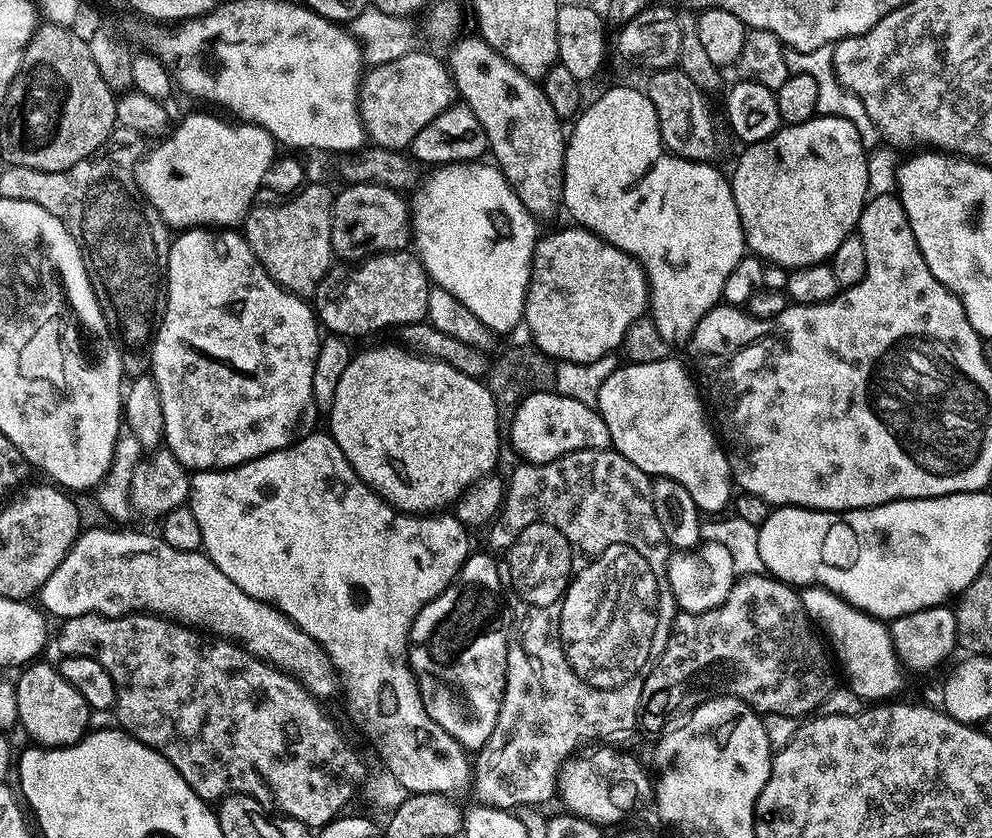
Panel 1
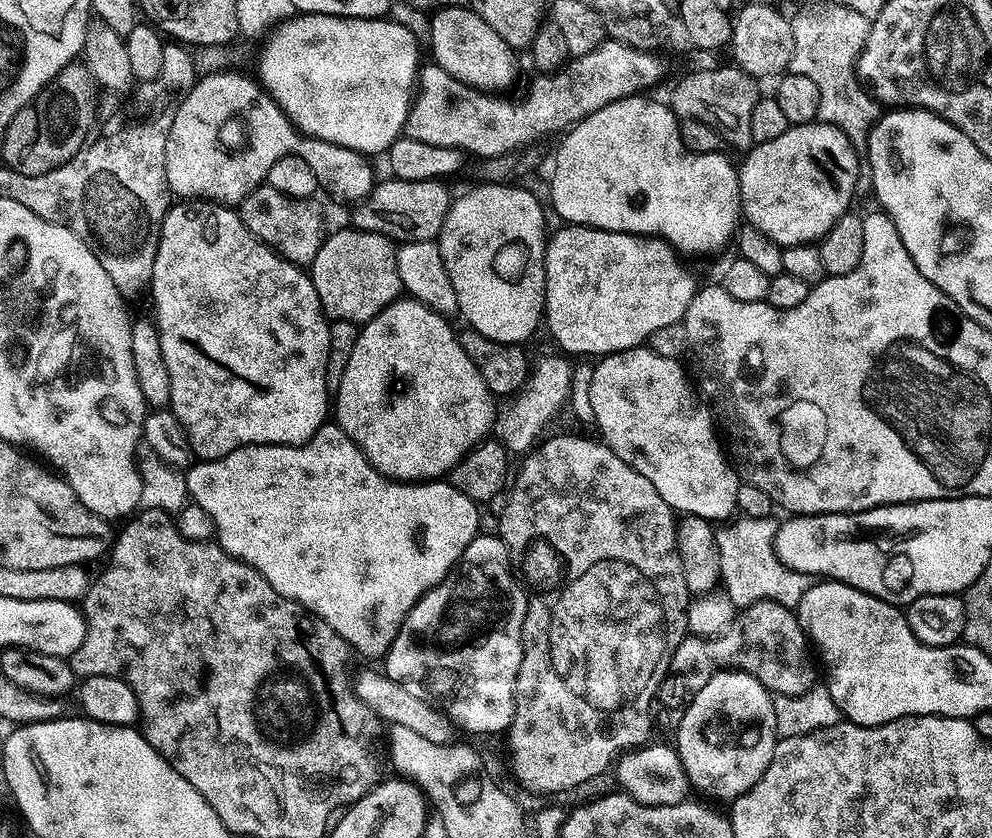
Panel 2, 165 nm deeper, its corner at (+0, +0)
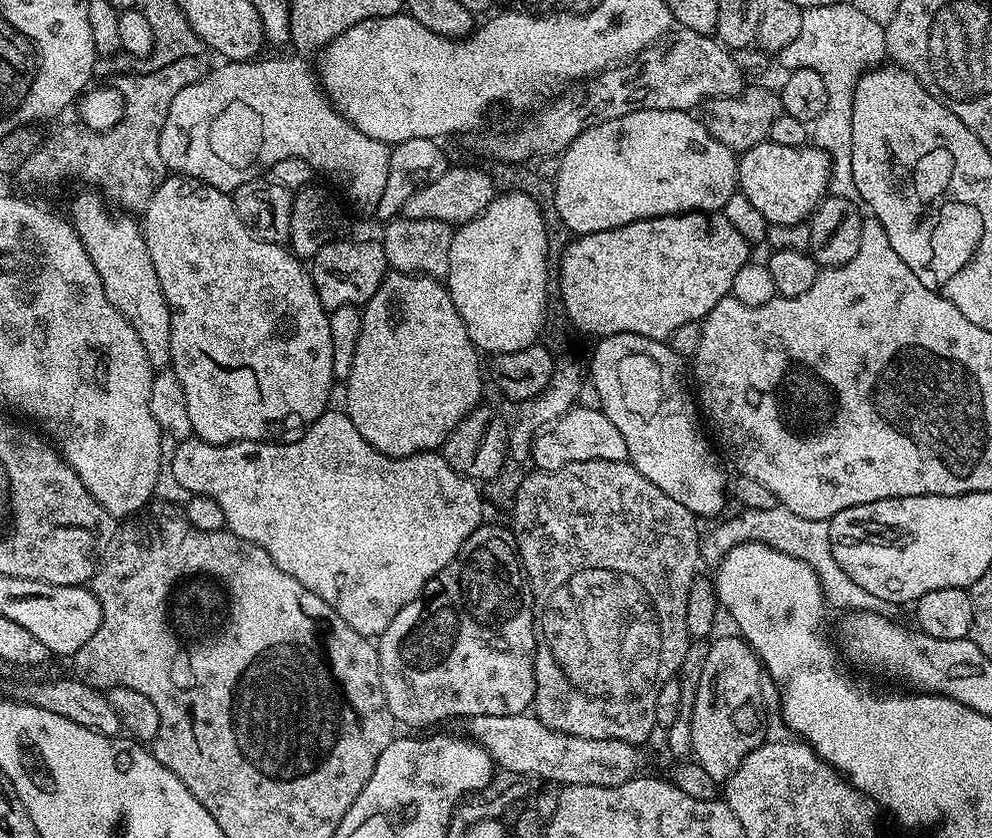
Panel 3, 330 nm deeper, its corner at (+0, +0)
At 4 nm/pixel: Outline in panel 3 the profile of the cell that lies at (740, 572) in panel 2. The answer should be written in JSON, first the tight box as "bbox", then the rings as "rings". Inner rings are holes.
{"bbox":[702,506,897,617],"rings":[[[779,506],[768,510],[745,508],[738,512],[737,516],[729,522],[728,528],[716,528],[709,536],[707,533],[703,537],[702,560],[705,565],[719,565],[726,553],[734,546],[748,544],[751,540],[756,540],[760,544],[770,546],[782,554],[790,554],[811,566],[814,574],[818,574],[825,601],[833,609],[844,608],[843,610],[851,612],[877,612],[890,617],[897,615],[897,605],[886,602],[882,598],[874,598],[874,594],[866,594],[866,590],[862,590],[862,586],[858,586],[858,582],[851,580],[850,574],[846,574],[846,570],[842,570],[842,566],[838,566],[838,558],[834,558],[834,550],[830,542],[829,521],[802,518]]]}

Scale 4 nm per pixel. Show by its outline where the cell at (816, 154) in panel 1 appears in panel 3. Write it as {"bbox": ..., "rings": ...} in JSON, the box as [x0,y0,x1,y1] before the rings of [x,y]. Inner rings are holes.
{"bbox":[738,142,832,224],"rings":[[[771,142],[756,144],[738,160],[738,188],[769,224],[803,224],[828,192],[832,164],[815,146],[795,148]]]}

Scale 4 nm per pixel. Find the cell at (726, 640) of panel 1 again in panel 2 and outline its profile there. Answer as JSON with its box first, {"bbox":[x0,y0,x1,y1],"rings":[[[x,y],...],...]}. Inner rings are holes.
{"bbox":[658,600,818,710],"rings":[[[756,600],[748,608],[739,609],[724,631],[714,636],[695,634],[685,636],[684,641],[674,650],[672,663],[668,665],[668,675],[660,683],[658,700],[659,703],[662,702],[665,709],[674,710],[674,702],[676,702],[676,710],[683,709],[696,692],[702,690],[706,682],[710,682],[712,675],[721,670],[735,670],[750,674],[758,678],[762,686],[766,686],[769,692],[777,696],[806,695],[818,684],[815,667],[817,668],[817,665],[814,663],[814,656],[810,651],[809,641],[806,639],[806,629],[801,626],[795,611],[773,600]]]}

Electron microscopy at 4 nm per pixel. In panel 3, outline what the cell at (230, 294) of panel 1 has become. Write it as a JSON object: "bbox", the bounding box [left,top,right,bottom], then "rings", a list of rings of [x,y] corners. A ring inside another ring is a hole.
{"bbox":[142,175,334,444],"rings":[[[169,175],[165,180],[156,187],[154,194],[150,198],[150,202],[146,206],[146,210],[142,213],[142,231],[144,241],[150,250],[150,258],[154,262],[154,270],[158,270],[158,282],[162,282],[162,290],[166,294],[166,302],[170,306],[170,370],[178,378],[178,382],[182,382],[182,394],[186,394],[186,410],[190,410],[190,426],[192,427],[195,439],[205,440],[211,444],[237,444],[239,440],[262,440],[265,442],[287,442],[289,440],[297,440],[299,436],[303,436],[305,430],[315,422],[316,419],[329,407],[328,395],[332,392],[332,384],[334,385],[334,377],[332,374],[332,363],[334,362],[334,346],[330,346],[330,326],[328,325],[328,312],[320,305],[320,299],[316,293],[316,287],[312,281],[309,269],[304,268],[299,259],[287,247],[271,244],[265,240],[258,239],[252,231],[242,222],[242,218],[238,218],[238,214],[232,205],[231,195],[222,190],[218,190],[209,184],[203,184],[201,180],[191,180],[188,176]]]}

